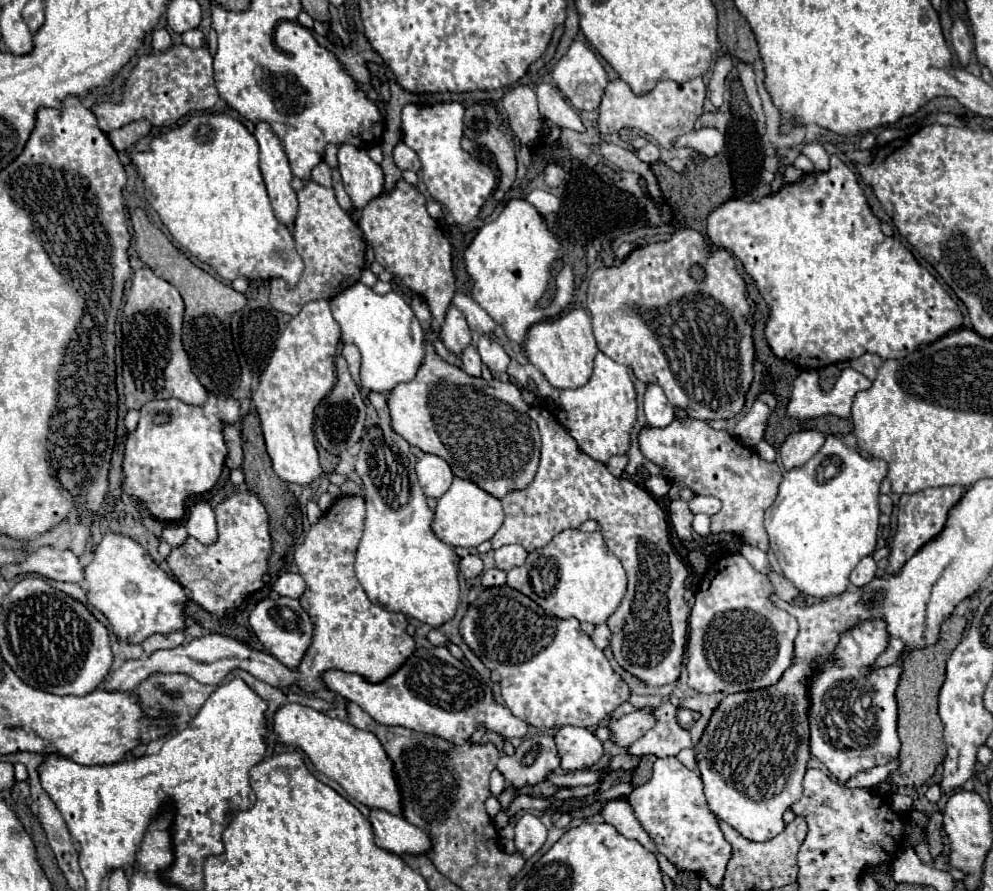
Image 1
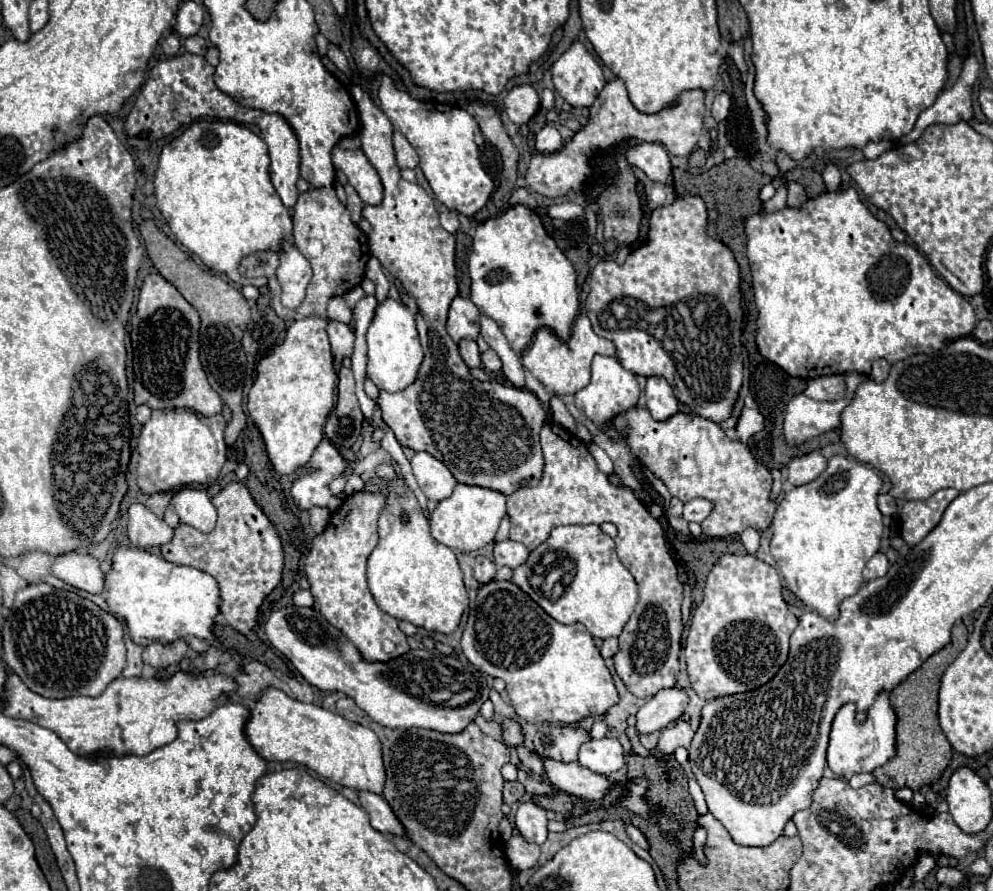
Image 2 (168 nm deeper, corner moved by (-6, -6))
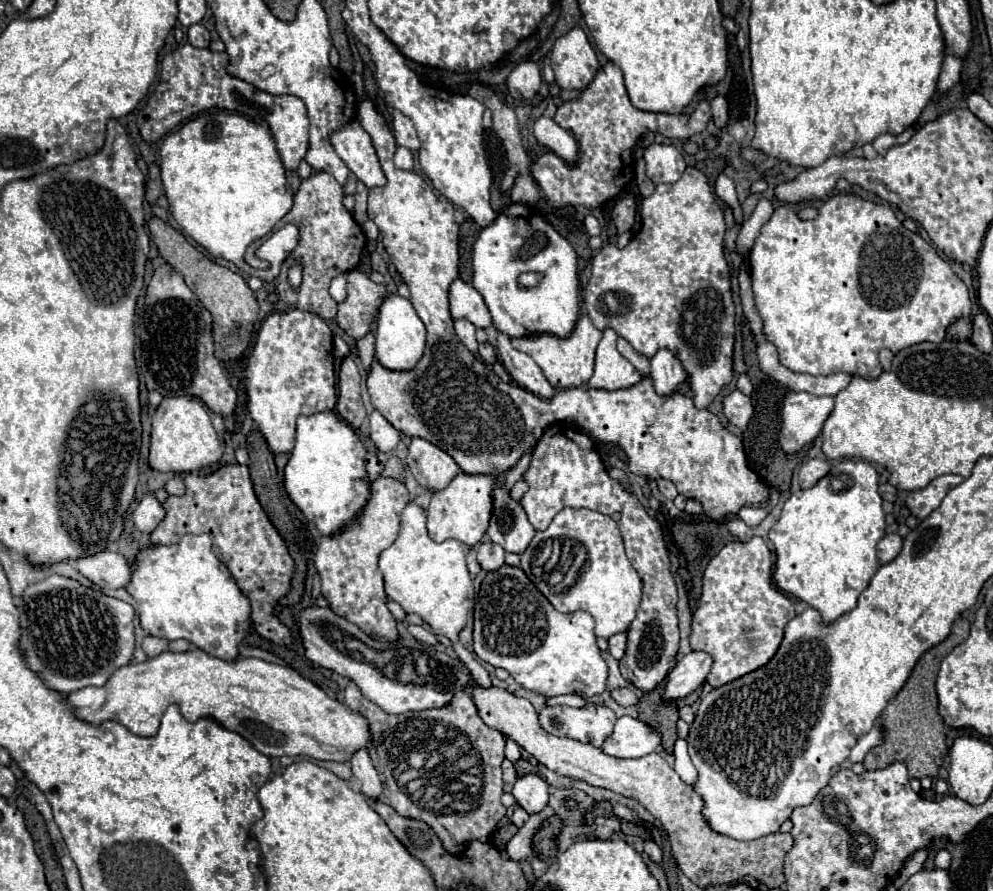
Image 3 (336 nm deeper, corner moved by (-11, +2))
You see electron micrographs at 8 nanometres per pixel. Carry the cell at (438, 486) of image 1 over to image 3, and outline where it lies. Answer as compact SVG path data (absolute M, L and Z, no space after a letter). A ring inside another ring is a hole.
M412 438L408 448L408 466L414 478L432 492L444 490L450 480L460 474L460 466L446 452L424 438Z

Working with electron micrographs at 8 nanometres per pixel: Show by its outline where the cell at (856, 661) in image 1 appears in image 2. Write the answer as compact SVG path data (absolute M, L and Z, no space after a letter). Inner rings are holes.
M881 692L875 700L875 704L869 708L867 722L857 724L855 722L855 704L845 704L831 728L831 740L827 748L827 764L829 768L839 776L849 780L853 774L859 772L873 772L877 766L883 766L895 756L895 712L889 704L889 694Z

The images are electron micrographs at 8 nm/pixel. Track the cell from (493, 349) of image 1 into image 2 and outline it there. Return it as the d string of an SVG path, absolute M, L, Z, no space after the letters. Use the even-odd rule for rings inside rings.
M493 350L483 352L483 354L481 354L481 362L483 362L483 366L485 366L487 372L497 374L497 372L501 370L501 360L499 360L499 356L497 356Z

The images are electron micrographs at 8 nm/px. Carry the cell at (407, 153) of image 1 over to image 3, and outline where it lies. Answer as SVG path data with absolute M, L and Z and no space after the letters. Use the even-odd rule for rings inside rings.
M394 110L394 120L392 120L392 130L394 130L394 136L396 136L396 142L398 146L404 146L408 148L410 152L418 152L420 148L420 140L418 140L418 134L416 134L416 128L412 124L410 118L406 118L402 112Z

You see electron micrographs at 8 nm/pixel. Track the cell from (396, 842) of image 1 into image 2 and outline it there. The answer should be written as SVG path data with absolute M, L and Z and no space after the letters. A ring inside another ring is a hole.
M357 790L359 802L365 808L365 812L369 814L371 826L383 834L405 834L405 828L399 824L399 820L395 820L395 814L391 812L389 804L383 800L383 796L375 794L375 792L363 792Z

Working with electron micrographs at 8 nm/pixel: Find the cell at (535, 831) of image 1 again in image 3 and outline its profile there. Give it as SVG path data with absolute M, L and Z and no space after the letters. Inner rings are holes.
M534 774L518 778L512 794L528 814L538 814L548 804L548 784Z

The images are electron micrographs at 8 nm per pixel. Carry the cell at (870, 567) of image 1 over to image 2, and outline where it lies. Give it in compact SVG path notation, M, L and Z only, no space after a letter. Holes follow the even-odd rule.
M877 552L865 566L863 570L863 578L865 580L873 580L873 578L881 578L887 574L887 568L889 568L889 560L883 552Z

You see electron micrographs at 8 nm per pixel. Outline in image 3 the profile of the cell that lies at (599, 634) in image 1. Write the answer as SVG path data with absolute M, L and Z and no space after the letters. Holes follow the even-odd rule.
M620 632L620 634L614 634L610 640L610 654L620 660L624 656L624 650L626 650L626 634Z

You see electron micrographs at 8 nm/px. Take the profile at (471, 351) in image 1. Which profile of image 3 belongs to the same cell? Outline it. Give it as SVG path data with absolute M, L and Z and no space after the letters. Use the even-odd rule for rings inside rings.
M456 320L454 322L454 328L456 328L456 334L460 338L460 342L472 352L472 354L478 354L478 342L476 342L476 328L468 322L468 320Z

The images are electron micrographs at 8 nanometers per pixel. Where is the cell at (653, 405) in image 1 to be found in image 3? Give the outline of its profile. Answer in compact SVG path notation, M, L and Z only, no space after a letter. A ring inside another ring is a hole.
M660 350L650 358L650 378L654 382L656 394L670 396L684 382L684 368L672 352Z

